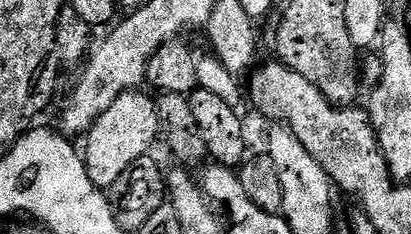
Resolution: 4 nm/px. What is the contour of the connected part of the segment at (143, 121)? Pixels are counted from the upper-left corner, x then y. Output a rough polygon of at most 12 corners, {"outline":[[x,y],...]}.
{"outline":[[123,93],[86,134],[97,189],[149,156],[156,101]]}

